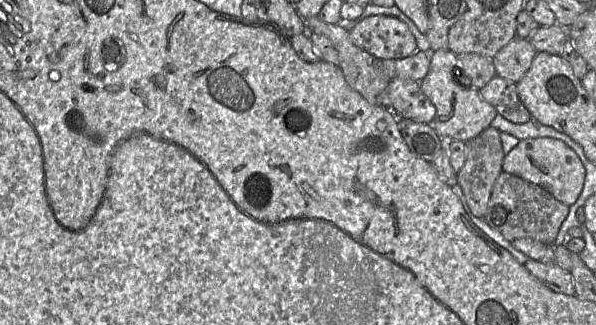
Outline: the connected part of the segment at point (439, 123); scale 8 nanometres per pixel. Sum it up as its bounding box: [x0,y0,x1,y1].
[420,49,498,148]

